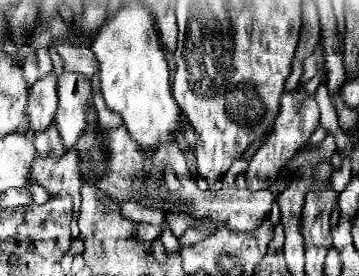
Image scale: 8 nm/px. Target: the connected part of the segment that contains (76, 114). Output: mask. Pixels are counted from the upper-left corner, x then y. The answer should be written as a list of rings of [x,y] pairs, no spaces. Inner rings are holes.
[[[63,73],[57,83],[59,105],[55,111],[55,127],[63,139],[65,151],[75,149],[75,139],[83,133],[87,125],[85,111],[93,105],[91,81],[79,73]]]

